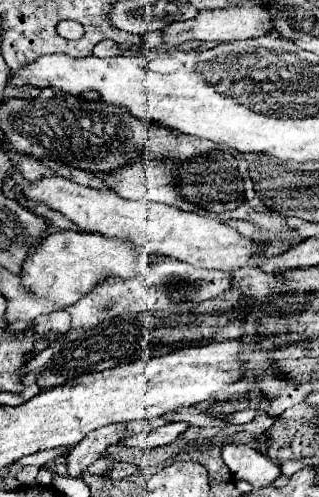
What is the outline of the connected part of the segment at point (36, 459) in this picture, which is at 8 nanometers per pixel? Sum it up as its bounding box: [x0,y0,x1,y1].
[17,448,69,468]

